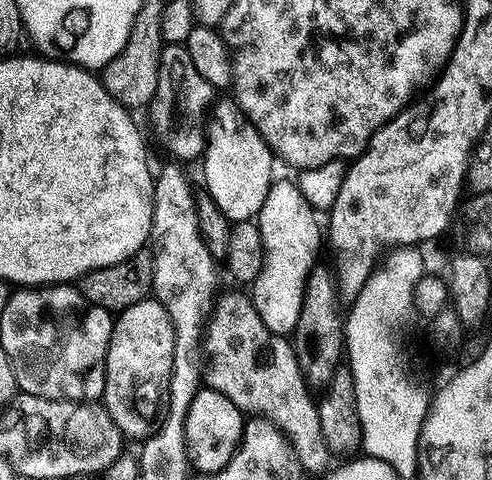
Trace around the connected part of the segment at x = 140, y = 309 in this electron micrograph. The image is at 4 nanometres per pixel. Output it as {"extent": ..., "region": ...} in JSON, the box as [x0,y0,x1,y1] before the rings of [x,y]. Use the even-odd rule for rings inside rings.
{"extent":[100,298,174,437],"region":[[[147,298],[128,306],[117,313],[114,329],[110,335],[110,345],[106,355],[106,385],[100,400],[116,426],[127,437],[145,437],[151,431],[150,419],[157,417],[164,400],[164,389],[170,383],[170,370],[174,357],[174,327],[168,318],[168,310],[157,298]]]}

